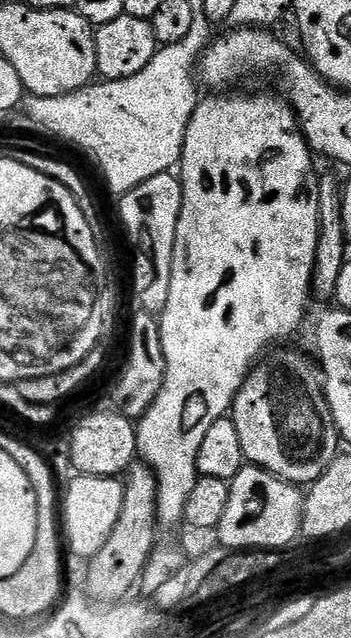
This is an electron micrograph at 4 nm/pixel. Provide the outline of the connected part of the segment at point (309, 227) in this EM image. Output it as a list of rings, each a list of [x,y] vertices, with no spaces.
[[[224,92],[219,96],[208,96],[212,98],[206,99],[205,102],[204,99],[197,101],[194,116],[186,128],[184,151],[178,163],[178,177],[181,188],[184,190],[181,215],[178,216],[177,238],[174,240],[169,299],[158,314],[166,372],[158,396],[154,396],[148,411],[139,415],[136,426],[139,457],[144,459],[156,473],[158,484],[156,516],[161,527],[181,525],[184,522],[186,500],[190,500],[190,492],[194,492],[194,484],[198,477],[196,453],[198,448],[202,448],[202,440],[206,437],[206,432],[210,432],[214,420],[225,417],[231,411],[232,402],[243,388],[248,373],[257,362],[261,361],[265,351],[273,344],[283,343],[280,342],[283,338],[290,337],[303,324],[304,317],[308,314],[308,297],[313,297],[314,294],[316,249],[320,239],[320,221],[318,220],[320,178],[312,171],[312,161],[314,161],[312,149],[308,146],[304,135],[300,133],[300,121],[296,118],[295,110],[279,93],[276,93],[277,95],[236,93],[240,92]]]

